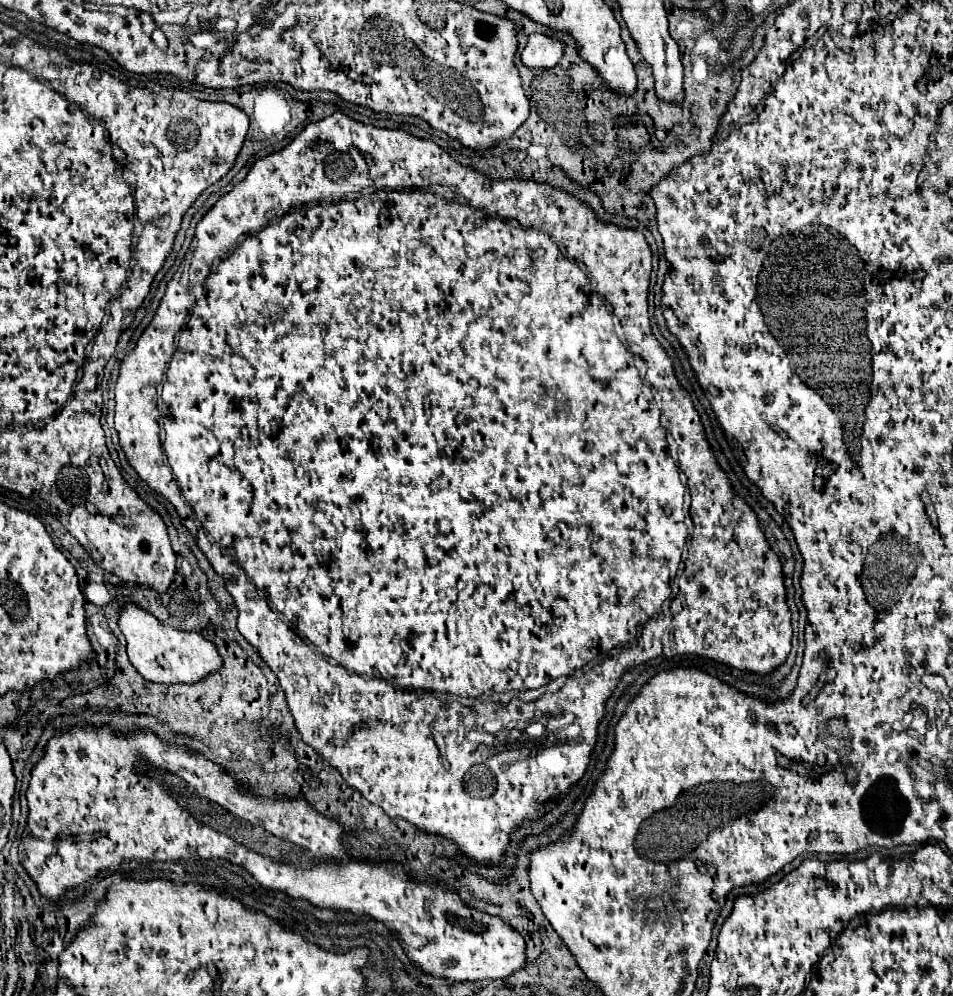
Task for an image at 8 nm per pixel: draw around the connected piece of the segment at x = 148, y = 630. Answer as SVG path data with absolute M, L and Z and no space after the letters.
M128 604L122 608L118 624L128 642L128 656L132 666L150 682L192 684L210 676L222 666L222 656L218 654L218 648L214 646L214 642L206 640L196 632L182 632L170 626L164 626L150 612L142 610L136 604Z

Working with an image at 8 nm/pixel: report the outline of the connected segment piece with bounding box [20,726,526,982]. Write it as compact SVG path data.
M76 726L66 730L64 734L54 734L54 738L50 740L48 748L46 748L46 756L34 766L32 770L32 778L30 778L30 786L26 792L28 798L28 806L30 806L30 814L28 814L28 826L22 834L20 840L20 862L22 866L28 870L28 874L32 876L32 880L38 884L38 890L50 898L50 900L58 900L60 894L64 894L66 890L74 888L74 886L84 886L90 882L90 878L96 878L96 874L100 870L108 870L114 866L120 866L122 862L128 860L194 860L194 858L226 858L242 868L246 868L262 886L272 888L272 890L282 890L292 898L306 898L308 902L320 906L320 908L332 908L332 910L346 910L352 914L368 914L374 920L380 920L384 926L388 926L390 930L394 930L406 950L406 954L410 956L410 960L420 966L424 972L432 974L432 976L442 976L442 978L450 978L450 980L484 980L484 978L508 978L514 972L518 972L524 962L524 938L512 930L508 924L504 924L500 918L488 916L484 912L478 912L470 906L466 906L458 894L452 894L450 888L444 890L444 886L440 884L422 884L422 882L414 882L410 880L400 864L394 862L386 862L380 866L370 866L368 862L354 862L348 860L346 854L342 854L342 826L332 820L322 816L320 812L316 812L314 808L308 806L308 802L304 798L258 798L252 796L250 792L246 792L244 788L238 788L236 782L222 770L222 766L206 760L204 756L198 754L190 754L184 748L176 748L176 746L168 746L164 742L160 742L160 738L156 734L152 734L150 730L132 734L132 736L116 736L110 726L106 728L96 728L96 726Z

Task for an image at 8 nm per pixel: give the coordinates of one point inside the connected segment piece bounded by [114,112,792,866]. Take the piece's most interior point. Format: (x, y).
(412, 422)

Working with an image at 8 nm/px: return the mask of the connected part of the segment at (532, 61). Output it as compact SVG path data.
M530 34L526 48L522 50L522 64L528 68L552 68L560 62L564 44L544 34Z

